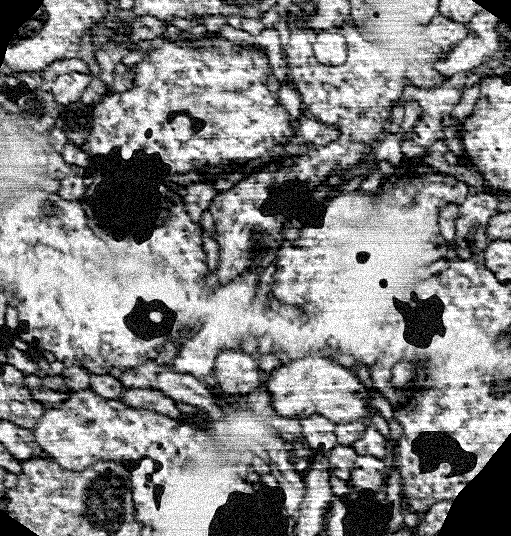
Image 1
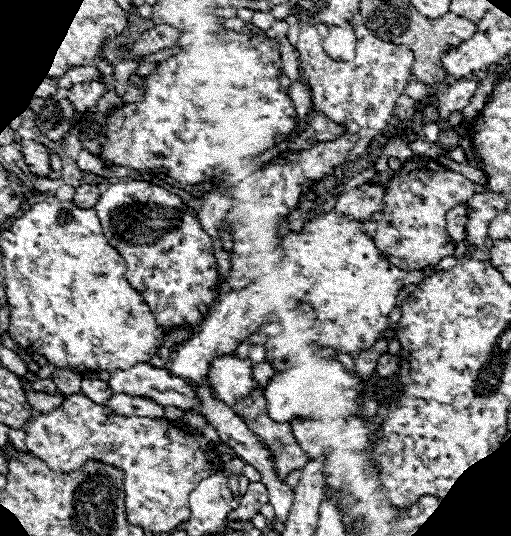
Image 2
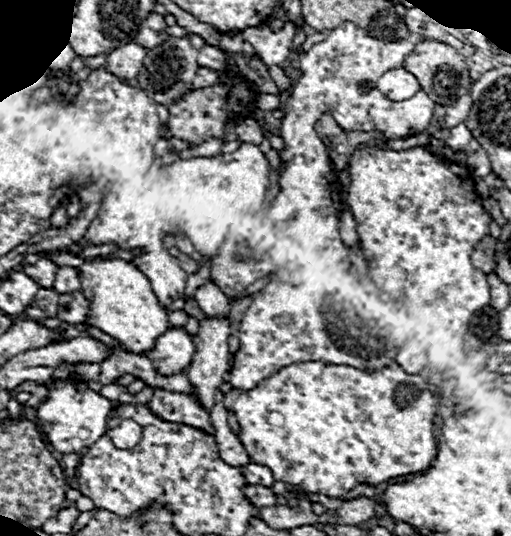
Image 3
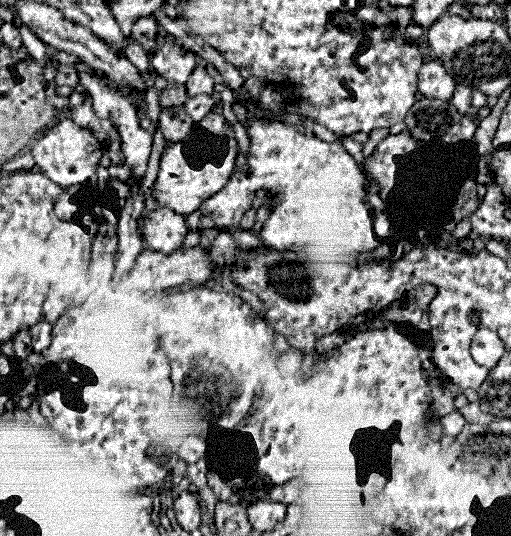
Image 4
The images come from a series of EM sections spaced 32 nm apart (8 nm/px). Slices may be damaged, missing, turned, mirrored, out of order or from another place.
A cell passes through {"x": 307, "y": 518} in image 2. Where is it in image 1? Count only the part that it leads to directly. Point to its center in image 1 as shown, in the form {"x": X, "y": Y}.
{"x": 318, "y": 500}

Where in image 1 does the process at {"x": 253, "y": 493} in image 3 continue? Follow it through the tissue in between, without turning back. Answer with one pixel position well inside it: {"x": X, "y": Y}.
{"x": 57, "y": 382}

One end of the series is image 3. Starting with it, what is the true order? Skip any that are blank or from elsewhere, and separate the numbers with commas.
3, 4, 1, 2

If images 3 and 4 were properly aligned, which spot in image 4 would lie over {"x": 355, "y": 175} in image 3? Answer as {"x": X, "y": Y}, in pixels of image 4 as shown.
{"x": 387, "y": 333}

